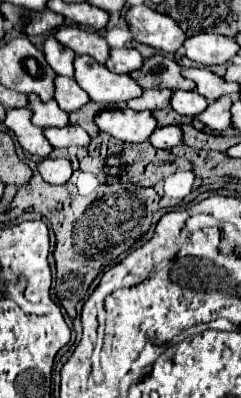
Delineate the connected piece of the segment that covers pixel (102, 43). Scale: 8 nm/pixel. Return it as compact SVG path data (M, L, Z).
M62 26L56 32L56 40L74 50L76 54L88 54L96 58L96 62L100 64L106 64L110 58L108 42L94 30L84 30L78 26Z

